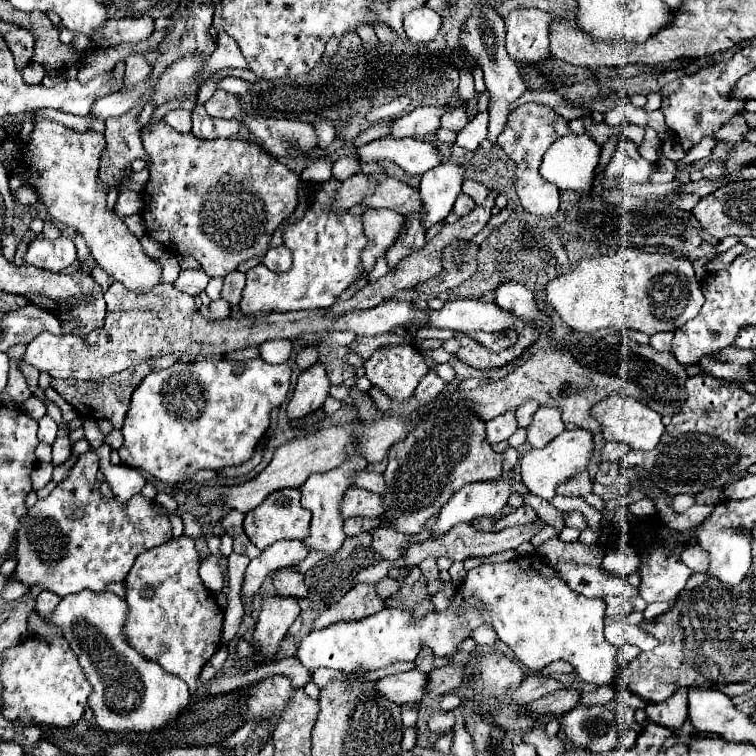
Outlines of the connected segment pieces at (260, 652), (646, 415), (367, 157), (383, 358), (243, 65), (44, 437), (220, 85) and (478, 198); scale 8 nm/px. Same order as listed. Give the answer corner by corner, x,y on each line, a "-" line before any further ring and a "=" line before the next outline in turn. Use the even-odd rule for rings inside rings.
271,597
263,601
263,611
253,631
253,645
257,645
255,661
267,663
275,659
279,643
287,635
287,629
299,615
295,597
=
613,393
605,401
597,403
591,409
591,415
601,425
603,441
623,441
631,449
643,449
643,451
655,449
665,431
659,413
653,413
653,409
649,409
647,405
641,405
639,401
633,401
633,397
621,397
621,393
=
383,137
361,147
357,155
361,161
367,161
367,163
389,159
409,175
423,175
429,169
441,165
439,151
431,143
413,139
413,137
407,137
407,139
=
385,345
365,361
367,379
391,401
407,401
429,365
413,345
=
223,29
217,31
217,33
219,33
217,49
209,57
203,71
212,74
219,71
219,69
247,69
247,61
243,59
243,55
241,55
239,47
235,45
235,41
=
49,415
41,417
39,419
39,441
51,445
55,441
55,437
57,437
57,425
55,425
55,421
=
223,75
219,81
217,81
217,89
225,89
227,93
233,93
233,95
243,95
249,91
249,83
243,81
243,79
237,79
237,77
231,77
231,75
=
467,179
467,181
463,181
463,193
467,193
467,195
477,203
477,205
481,205
481,201
485,201
489,189
487,189
485,185
477,183
477,181

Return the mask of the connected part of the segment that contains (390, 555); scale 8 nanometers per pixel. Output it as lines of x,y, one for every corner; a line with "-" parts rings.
379,527
377,531
373,531
373,551
381,555
381,559
387,559
387,561
395,561
399,555
401,555
401,545
405,547
407,543
411,543
411,535
403,535
403,533
397,533
393,529
387,529
387,527

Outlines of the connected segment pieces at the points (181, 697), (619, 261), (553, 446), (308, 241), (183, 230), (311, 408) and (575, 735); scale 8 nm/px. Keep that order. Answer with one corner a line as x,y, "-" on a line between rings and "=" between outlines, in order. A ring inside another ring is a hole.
83,591
77,595
67,595
57,605
55,613
49,617
49,623
63,629
63,637
79,659
81,671
85,679
91,683
93,693
89,695
89,707
97,715
97,725
105,731
153,731
167,725
167,721
175,719
189,703
189,689
185,681
165,671
155,661
145,659
137,653
125,639
125,621
129,615
127,603
115,593
91,593
=
621,249
615,255
585,255
571,273
559,275
557,279
549,281
545,289
547,299
559,313
559,317
571,329
581,333
591,333
603,327
615,331
637,329
647,335
659,331
675,331
683,327
689,319
693,319
705,301
689,259
663,253
647,253
643,249
=
585,429
563,431
549,445
545,445
541,449
531,449
525,455
521,455
521,461
519,461
521,481
533,495
537,495
545,501
551,501
555,497
555,489
561,481
567,481
581,469
587,469
591,451
593,451
593,437
589,431
585,431
=
335,179
309,187
309,209
305,217
283,229
283,243
293,253
291,271
273,273
265,265
253,267
247,273
247,285
239,303
243,315
259,315
263,311
327,309
361,273
359,253
367,245
361,227
361,217
327,211
337,187
339,181
=
167,123
141,129
143,147
151,159
149,183
145,187
145,231
171,253
187,253
199,261
209,277
225,277
251,257
265,255
275,229
291,217
297,207
299,177
277,159
269,157
259,143
239,139
201,141
193,133
177,133
=
315,363
313,367
305,369
299,375
293,397
287,405
287,417
301,419
309,413
315,413
327,399
327,391
329,391
329,379
325,375
325,369
321,363
=
593,705
593,707
575,707
563,717
559,715
563,735
577,747
589,749
593,753
611,751
617,747
619,729
613,711

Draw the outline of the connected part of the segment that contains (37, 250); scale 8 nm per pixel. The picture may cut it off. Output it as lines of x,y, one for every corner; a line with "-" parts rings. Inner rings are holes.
65,235
57,237
55,241
49,241
45,237
35,239
29,243
29,249
25,255
25,261
29,265
47,269
47,271
57,271
57,273
73,265
75,259
77,259
75,243

